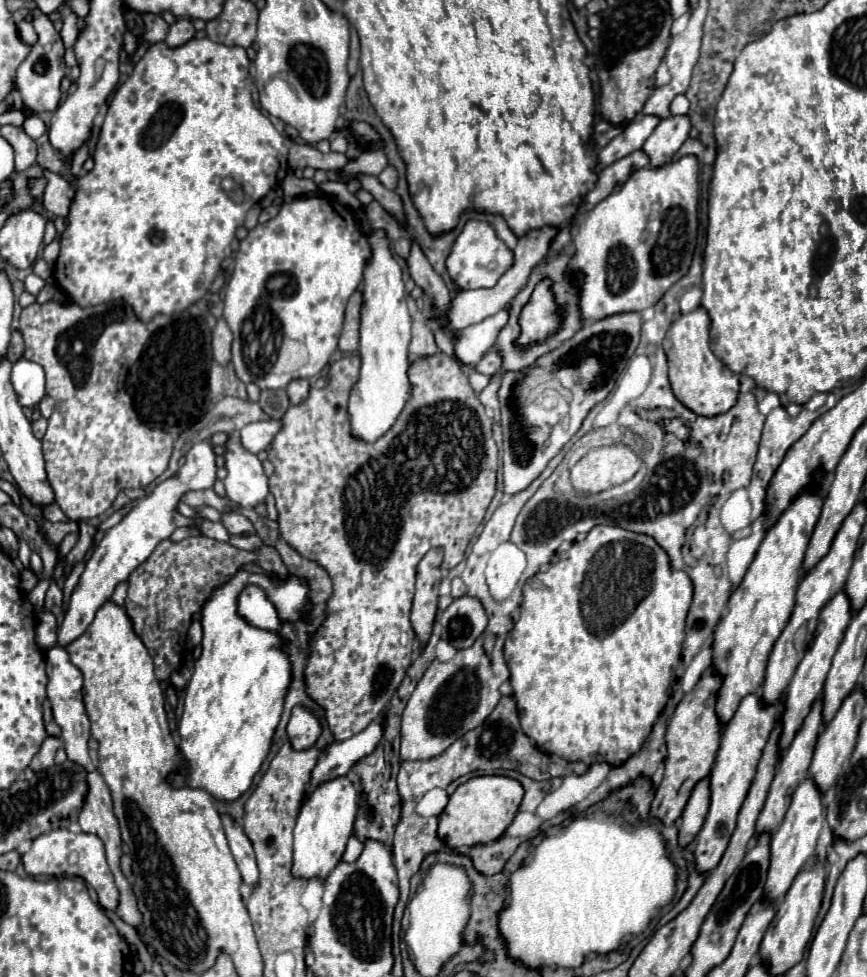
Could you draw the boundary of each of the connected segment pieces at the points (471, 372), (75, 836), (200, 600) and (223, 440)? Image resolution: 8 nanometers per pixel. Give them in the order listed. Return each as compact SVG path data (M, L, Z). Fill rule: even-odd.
M458 361L458 365L460 365L460 367L466 367L466 371L468 371L468 379L470 379L470 385L472 385L472 389L474 389L476 393L480 393L482 389L486 389L488 383L492 381L490 375L482 375L482 373L478 373L474 365L464 365L462 361Z
M56 829L50 833L44 833L32 841L32 849L24 853L22 857L24 869L28 875L74 875L82 877L98 895L100 905L106 911L114 911L120 901L120 891L114 883L112 871L106 863L104 855L104 843L96 835L88 833L70 833L68 829Z
M206 535L188 537L178 543L174 543L172 539L164 539L158 543L154 553L130 573L128 597L124 607L136 635L142 639L154 659L156 677L160 681L168 679L170 673L182 665L182 645L186 641L192 615L198 613L210 599L210 595L246 563L258 563L262 569L274 571L282 581L288 581L288 569L276 549L264 545L258 553L250 553L228 543L214 541Z
M214 433L210 439L212 439L214 447L216 447L216 449L214 449L214 451L216 451L216 463L222 467L222 465L224 465L224 447L226 447L230 435L228 435L228 433Z

